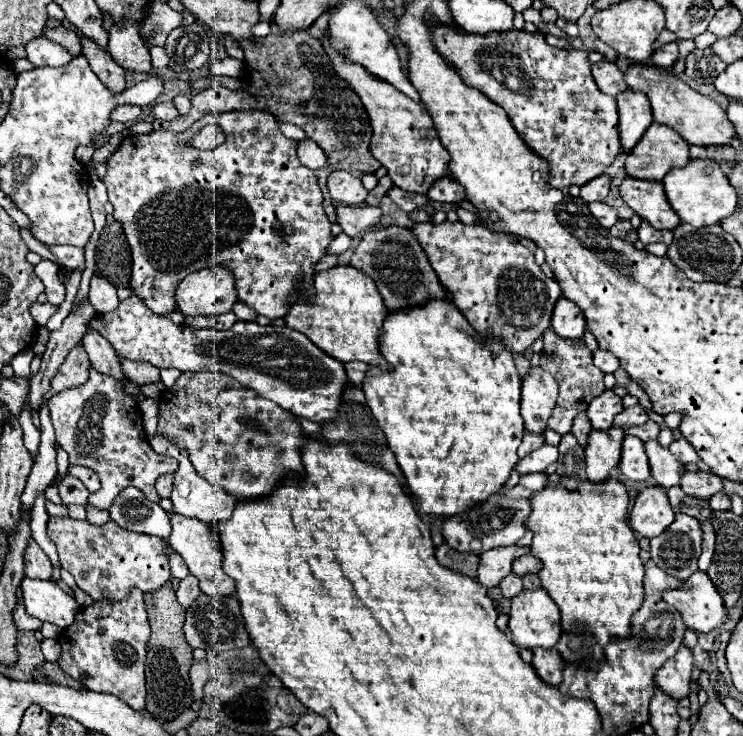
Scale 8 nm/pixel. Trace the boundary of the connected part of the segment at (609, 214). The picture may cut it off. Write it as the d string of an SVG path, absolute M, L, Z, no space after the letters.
M590 203L590 211L592 211L592 215L600 221L600 225L604 225L604 227L612 227L616 221L618 221L618 215L616 215L616 211L610 207L610 205L606 205L606 203Z

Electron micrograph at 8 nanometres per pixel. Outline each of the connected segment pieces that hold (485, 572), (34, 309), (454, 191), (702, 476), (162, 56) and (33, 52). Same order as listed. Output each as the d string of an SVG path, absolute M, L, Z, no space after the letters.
M498 547L492 551L484 551L480 555L480 567L478 567L478 583L484 587L496 587L504 577L512 571L512 561L530 553L528 547Z
M34 303L32 307L30 307L30 315L32 315L32 319L36 319L36 323L38 323L38 327L46 327L46 321L56 313L56 309L58 307L54 307L54 305L50 305L50 303Z
M444 177L442 181L436 181L430 187L428 197L438 203L460 203L460 201L464 201L466 195L464 195L464 187L460 187L460 183Z
M704 471L696 473L684 473L684 479L680 481L680 487L686 495L696 497L696 499L710 499L718 491L722 491L722 479L718 475L710 475Z
M152 47L150 49L150 61L152 61L154 71L168 67L168 55L166 55L164 47Z
M36 37L26 45L26 53L28 53L28 61L34 67L62 67L66 65L72 55L60 47L58 43L52 43L46 37Z

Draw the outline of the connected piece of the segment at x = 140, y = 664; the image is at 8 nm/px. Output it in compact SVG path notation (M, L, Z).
M132 591L132 595L122 601L94 601L90 607L84 607L76 615L76 621L58 635L58 643L62 647L58 665L86 689L116 695L134 711L142 711L146 697L144 661L148 637L150 625L140 591Z

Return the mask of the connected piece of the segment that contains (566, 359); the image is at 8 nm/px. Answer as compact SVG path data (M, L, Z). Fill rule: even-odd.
M552 327L544 333L544 349L540 353L540 365L554 375L554 379L558 381L558 389L560 389L556 407L548 419L548 427L564 435L572 427L572 419L578 413L586 411L588 403L604 391L604 381L602 381L604 373L594 367L592 353L588 351L588 347L584 347L582 339L562 339L556 335L556 331L552 331Z

